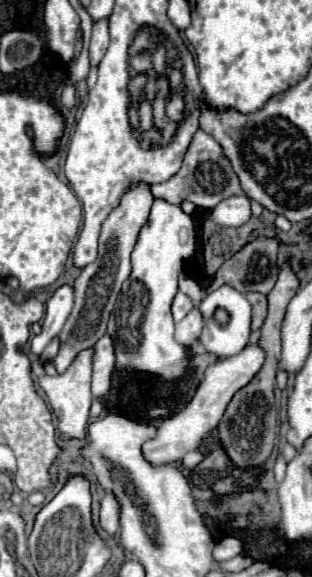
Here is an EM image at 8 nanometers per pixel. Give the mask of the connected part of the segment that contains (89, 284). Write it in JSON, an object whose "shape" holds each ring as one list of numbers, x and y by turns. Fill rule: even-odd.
{"shape":[[138,184,134,186,130,192,124,194,120,206,104,220,102,224,102,234,100,234,100,250,98,250,98,258,88,264,80,276,74,282,74,296,76,296,76,304,72,314,68,316,62,332,60,332,60,352,54,358,54,366,58,370,58,374,62,374,78,356,78,352,94,348,94,344,98,342,98,338,102,338,106,334,106,322,108,316,114,308,116,296,120,292,122,282,130,276,130,254,134,250,134,244,138,240,138,232,140,228,146,224,148,214,150,214,150,206,152,206,152,194,150,194,150,186,148,184]]}

